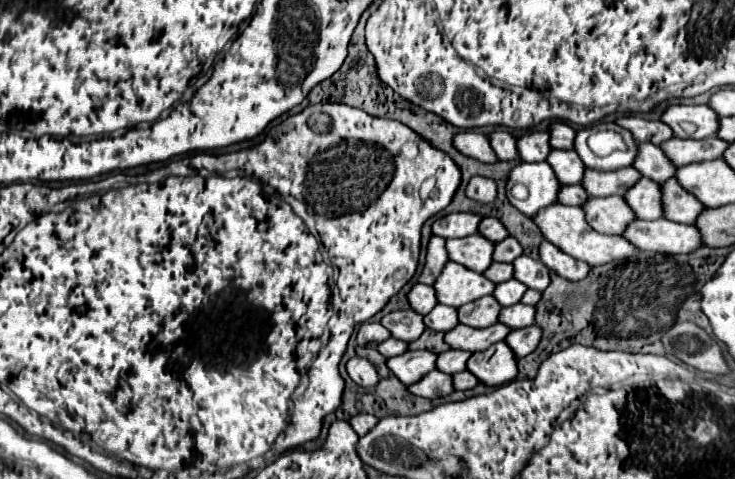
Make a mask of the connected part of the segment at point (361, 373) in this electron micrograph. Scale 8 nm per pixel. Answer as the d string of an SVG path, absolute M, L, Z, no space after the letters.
M353 357L347 363L347 373L361 387L375 387L375 383L379 383L379 373L375 371L375 365L363 357Z

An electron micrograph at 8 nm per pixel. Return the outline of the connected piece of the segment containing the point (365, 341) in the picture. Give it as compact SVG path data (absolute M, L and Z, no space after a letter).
M363 323L357 333L357 343L359 345L379 345L387 341L391 333L381 325L381 323Z

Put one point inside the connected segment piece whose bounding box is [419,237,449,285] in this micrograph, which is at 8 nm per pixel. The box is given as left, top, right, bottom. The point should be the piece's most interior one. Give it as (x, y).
(436, 253)

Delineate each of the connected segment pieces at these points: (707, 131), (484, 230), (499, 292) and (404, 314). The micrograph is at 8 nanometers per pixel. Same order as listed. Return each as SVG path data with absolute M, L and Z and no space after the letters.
M671 105L661 117L679 139L705 139L717 135L719 115L707 105Z
M485 217L481 223L479 223L479 233L495 243L503 241L507 237L507 229L503 227L503 223L499 223L499 219L495 217Z
M509 279L509 281L505 281L505 283L499 283L499 285L495 287L493 295L495 295L495 299L497 299L503 307L507 307L507 305L519 303L521 297L525 295L525 291L527 291L527 287L523 287L523 283L519 283L517 279Z
M411 309L389 313L381 319L381 323L393 333L395 339L403 339L407 343L417 341L423 335L423 331L427 329L425 323L423 323L423 315L419 315Z

